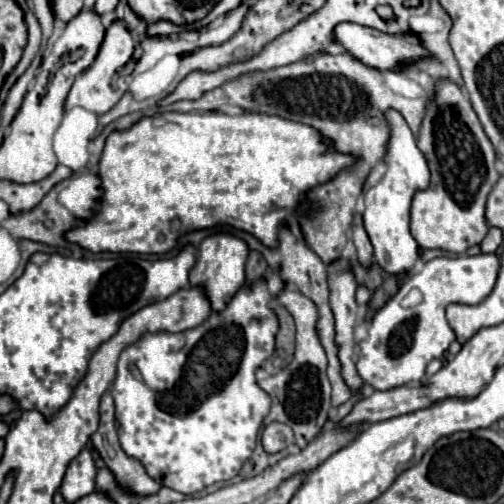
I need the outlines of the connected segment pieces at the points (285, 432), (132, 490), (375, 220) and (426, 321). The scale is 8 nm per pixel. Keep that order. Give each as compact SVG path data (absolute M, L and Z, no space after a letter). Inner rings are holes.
M273 422L263 428L261 444L267 454L281 452L285 448L285 442L293 442L293 432L289 430L289 426L285 426L281 422Z
M105 394L101 398L101 420L99 420L99 428L97 432L91 436L91 444L93 448L101 454L105 466L111 470L111 474L115 476L117 480L117 486L133 496L153 496L159 492L159 484L153 482L147 474L145 474L145 468L135 460L135 458L129 458L121 446L119 446L119 440L117 440L117 424L115 424L115 410L113 410L113 398L109 394Z
M389 110L387 114L389 126L391 126L391 138L389 138L389 150L385 156L385 162L389 166L387 174L365 192L365 212L363 222L365 230L369 234L369 240L373 244L373 256L379 268L385 274L413 274L413 268L419 260L419 244L409 232L409 208L411 200L417 192L427 190L429 186L429 168L423 152L419 150L409 126L397 114L395 110Z
M495 254L445 258L437 256L401 284L399 292L373 316L367 338L359 342L357 372L365 384L375 390L391 390L397 386L421 382L425 368L433 358L443 358L443 352L455 340L455 332L445 320L445 308L453 302L481 302L495 286L499 258ZM411 288L421 288L423 302L413 308L401 308L401 300Z

